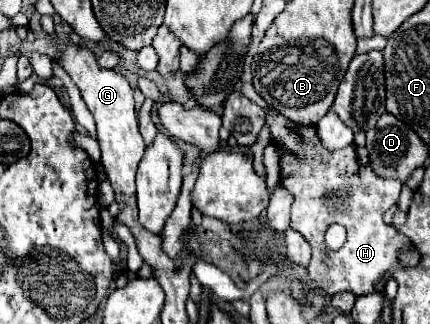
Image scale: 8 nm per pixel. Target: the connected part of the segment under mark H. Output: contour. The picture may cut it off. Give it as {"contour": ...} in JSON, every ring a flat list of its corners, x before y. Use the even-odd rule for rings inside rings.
{"contour":[[267,107,265,123,279,153,281,185,293,197,291,227,313,247,313,257,307,265,311,281,325,295,341,291,351,291,355,295,373,293,381,273,399,267,399,249,413,245,395,227,383,223,383,213,397,203,403,183,399,183,399,179,381,179,373,173,371,165,361,165,355,145,335,151,325,149,315,127,303,127,273,107],[333,223,347,229,347,241,339,251,327,249,325,245,325,231]]}

